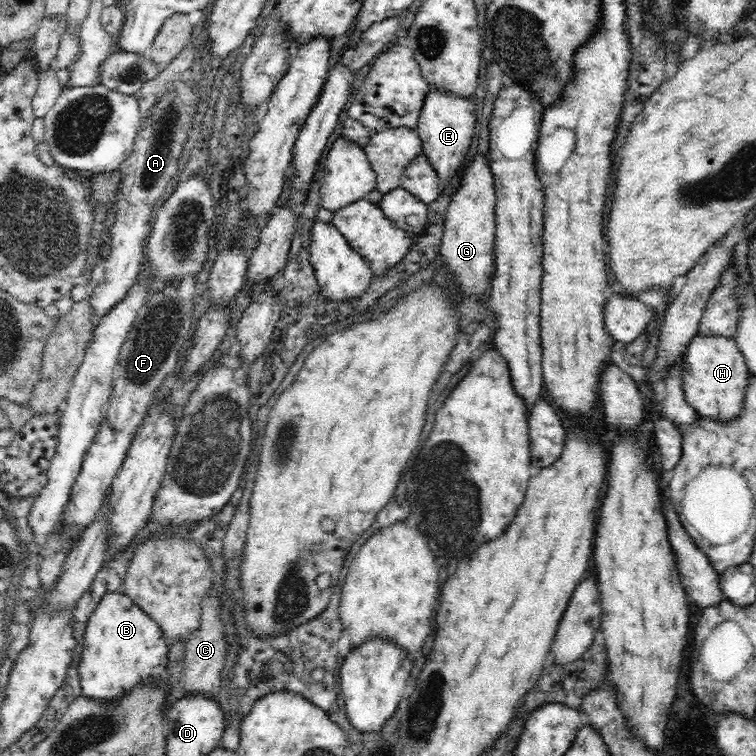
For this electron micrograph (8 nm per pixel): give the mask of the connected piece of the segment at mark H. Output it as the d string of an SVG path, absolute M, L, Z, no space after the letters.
M696 334L691 338L683 356L682 386L686 402L697 410L698 415L722 422L737 419L749 376L745 357L738 349L735 337Z

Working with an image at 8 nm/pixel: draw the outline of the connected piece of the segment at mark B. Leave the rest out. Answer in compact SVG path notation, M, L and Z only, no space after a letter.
M107 590L98 601L96 610L87 621L84 634L84 646L78 664L82 692L86 697L98 701L116 699L126 691L134 690L134 686L141 684L156 684L167 677L169 642L162 633L162 627L156 623L138 603L120 591Z

